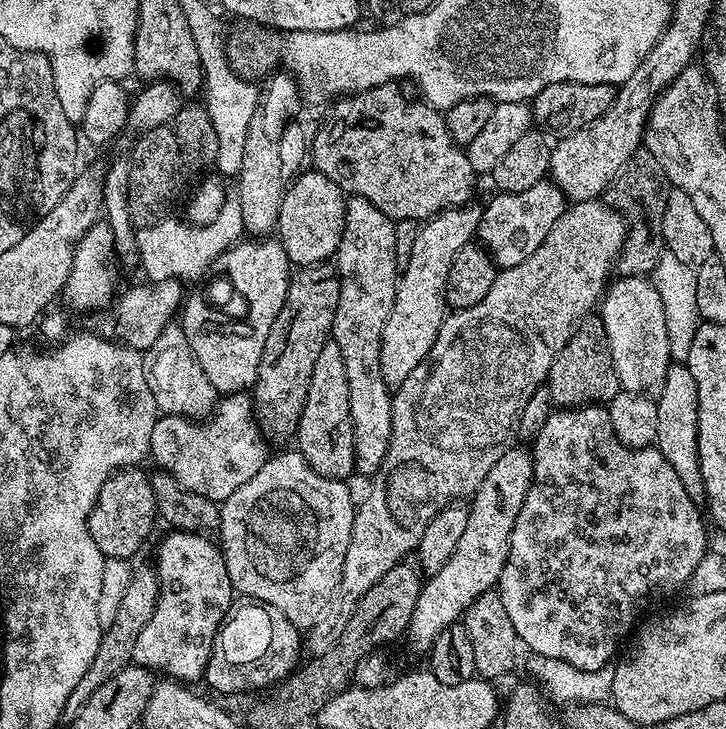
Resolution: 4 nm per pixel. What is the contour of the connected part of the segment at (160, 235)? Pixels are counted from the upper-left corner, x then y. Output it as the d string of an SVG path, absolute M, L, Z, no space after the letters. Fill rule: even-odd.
M235 196L225 197L225 200L218 210L215 218L206 224L189 224L185 221L174 220L168 216L151 224L149 227L139 228L136 232L136 248L140 256L140 268L143 269L145 276L151 283L166 280L186 280L186 278L200 277L205 273L207 266L217 259L226 249L231 248L237 243L244 234L244 223L242 222L242 210Z

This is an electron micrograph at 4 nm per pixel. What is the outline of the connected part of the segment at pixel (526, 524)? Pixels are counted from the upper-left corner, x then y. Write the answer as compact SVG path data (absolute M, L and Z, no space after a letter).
M589 406L553 410L546 418L546 426L542 426L540 433L534 437L533 444L536 445L531 445L530 448L532 485L526 494L526 502L522 502L522 510L518 510L518 518L510 534L510 550L506 558L506 566L502 570L498 585L502 606L506 610L506 618L510 618L514 626L517 641L523 647L525 644L530 650L529 653L559 660L561 664L569 664L571 668L577 668L583 672L597 672L613 663L617 655L616 647L620 643L621 645L625 643L624 635L628 631L631 633L637 627L638 621L645 615L643 612L647 608L654 607L659 600L674 595L679 588L683 589L687 585L694 574L694 569L698 567L698 562L702 562L704 553L710 548L708 532L704 529L705 517L702 515L701 505L692 500L686 486L682 486L682 478L674 474L674 466L670 466L670 462L662 458L662 454L655 446L627 448L622 446L622 442L618 442L618 434L614 434L614 426L610 426L607 407Z

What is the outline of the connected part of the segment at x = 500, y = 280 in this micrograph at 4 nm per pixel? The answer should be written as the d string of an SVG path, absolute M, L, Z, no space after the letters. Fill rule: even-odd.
M577 200L571 206L565 207L562 218L558 218L558 222L554 222L554 230L550 230L550 234L546 234L546 242L542 242L542 246L538 246L538 250L534 250L534 254L530 254L530 258L526 258L526 262L518 262L518 266L497 271L494 286L490 286L486 298L482 298L482 302L478 302L478 306L462 308L445 315L442 326L438 330L438 338L434 342L430 354L426 354L424 361L414 369L414 374L410 374L410 378L406 378L406 382L402 382L402 386L395 389L392 397L390 446L386 450L386 458L382 458L380 468L376 471L375 476L371 477L372 489L369 490L364 504L362 500L354 518L352 537L350 538L350 546L346 550L346 562L342 566L340 584L336 588L336 593L328 599L324 613L315 620L306 632L306 648L307 651L309 648L309 653L312 656L321 656L326 654L326 650L333 648L334 642L338 642L342 630L346 630L346 622L350 618L350 614L354 614L356 604L360 597L366 594L366 590L370 590L370 586L374 586L374 582L378 582L378 578L382 578L382 574L386 574L386 570L390 570L402 560L409 559L415 553L416 547L422 542L422 534L426 534L426 526L430 526L433 518L449 504L471 497L472 493L478 490L482 478L486 478L486 474L490 474L490 466L494 466L494 462L498 462L498 458L502 458L504 451L513 447L515 440L512 439L517 439L518 436L522 406L526 406L526 402L530 402L530 394L534 394L534 390L545 387L550 374L550 366L554 366L554 358L558 354L558 350L562 350L562 346L566 346L566 342L572 337L576 327L584 321L585 316L589 315L601 303L606 285L610 280L608 271L610 273L613 271L616 257L620 255L624 245L624 236L627 233L628 226L625 224L623 216L609 208L607 204L600 200Z

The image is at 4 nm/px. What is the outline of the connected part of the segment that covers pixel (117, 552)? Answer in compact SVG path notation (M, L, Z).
M133 466L115 472L103 484L92 507L88 529L94 544L106 558L131 561L132 555L147 542L152 527L158 524L152 482L149 473L144 473L142 469L143 467Z

